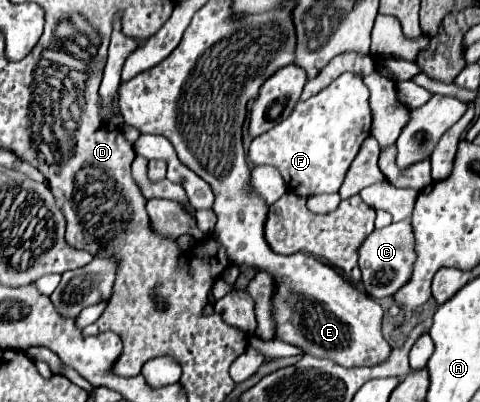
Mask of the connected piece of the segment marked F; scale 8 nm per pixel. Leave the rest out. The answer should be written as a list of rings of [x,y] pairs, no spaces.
[[[351,72],[341,74],[329,88],[311,96],[305,102],[297,102],[293,114],[269,132],[257,136],[247,158],[255,164],[275,166],[285,184],[287,192],[297,196],[315,196],[337,192],[345,172],[355,160],[361,144],[371,134],[371,110],[369,110],[369,90],[363,80]]]

